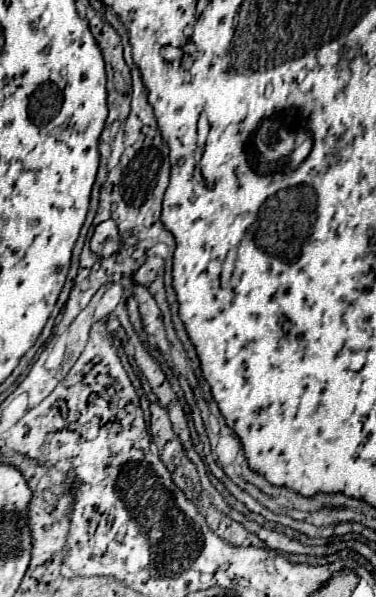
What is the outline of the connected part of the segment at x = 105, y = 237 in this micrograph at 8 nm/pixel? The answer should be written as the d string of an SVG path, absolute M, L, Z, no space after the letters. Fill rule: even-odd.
M113 219L103 221L95 227L95 233L91 237L91 251L95 255L101 257L109 257L113 253L117 253L121 247L121 239L119 239L119 229L117 223Z

